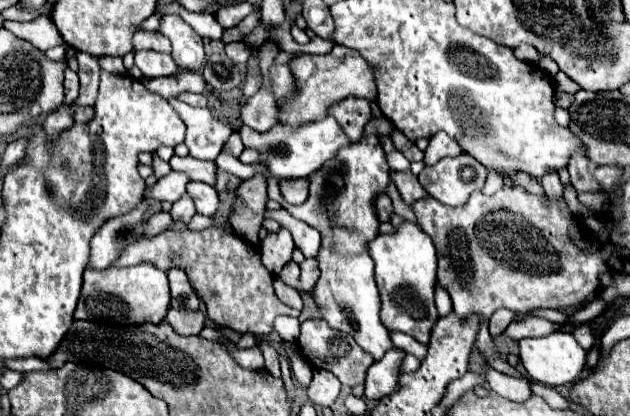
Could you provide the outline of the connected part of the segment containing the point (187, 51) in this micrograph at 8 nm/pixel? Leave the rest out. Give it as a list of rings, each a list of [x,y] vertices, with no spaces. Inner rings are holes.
[[[162,16],[158,32],[168,36],[172,42],[172,58],[182,70],[200,70],[204,64],[204,46],[202,38],[182,20],[172,20],[166,24],[166,18],[178,16]]]

